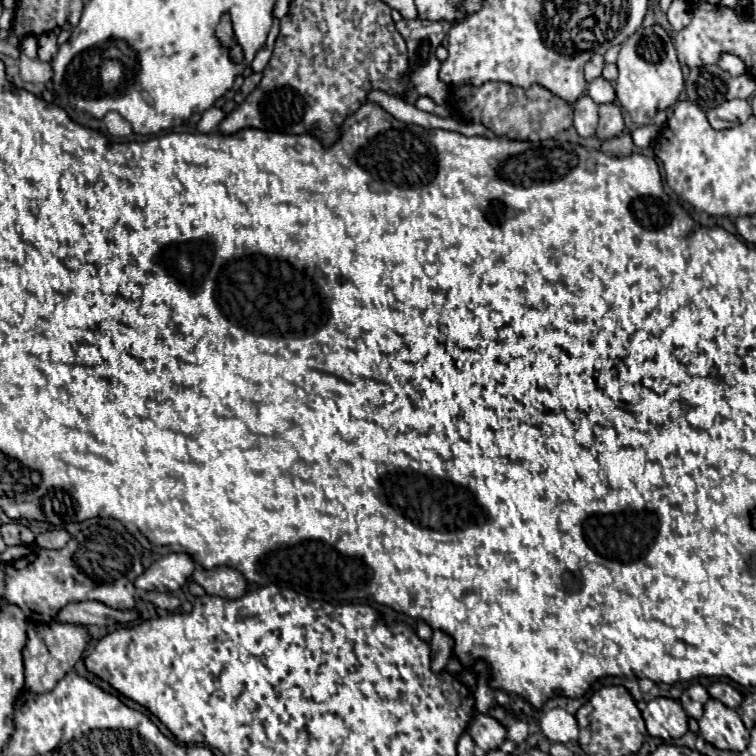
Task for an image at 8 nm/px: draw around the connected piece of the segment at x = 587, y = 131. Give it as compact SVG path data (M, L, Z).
M584 94L574 104L574 128L578 136L590 138L596 134L596 126L598 126L598 104L588 94Z

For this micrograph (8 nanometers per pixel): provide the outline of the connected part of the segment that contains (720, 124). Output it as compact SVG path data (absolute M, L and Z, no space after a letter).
M730 100L728 104L720 104L706 112L712 128L734 128L736 124L746 122L752 116L752 106L748 100Z

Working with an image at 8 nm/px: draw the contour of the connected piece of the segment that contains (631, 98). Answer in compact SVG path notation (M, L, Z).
M658 24L648 30L640 28L638 32L634 32L622 44L616 66L618 66L618 80L614 88L616 88L618 104L632 116L632 120L638 126L650 124L658 110L670 108L678 100L684 88L684 74L682 74L672 38Z

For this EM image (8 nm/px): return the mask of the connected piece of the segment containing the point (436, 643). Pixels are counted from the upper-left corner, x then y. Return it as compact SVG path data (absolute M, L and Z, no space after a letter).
M434 630L430 640L430 652L432 652L432 672L442 672L452 654L452 638L440 630Z

